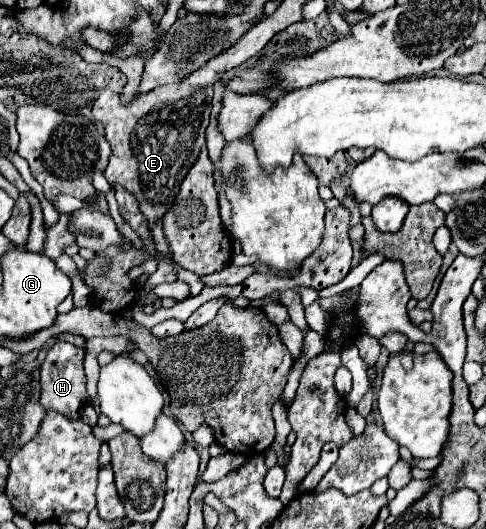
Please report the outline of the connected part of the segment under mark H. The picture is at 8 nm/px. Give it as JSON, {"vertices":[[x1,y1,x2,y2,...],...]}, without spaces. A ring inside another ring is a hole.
{"vertices":[[56,342,42,362,40,368,40,404,44,410,62,412,68,420,78,420,80,408,88,402,86,372,84,372,84,350,70,342]]}

